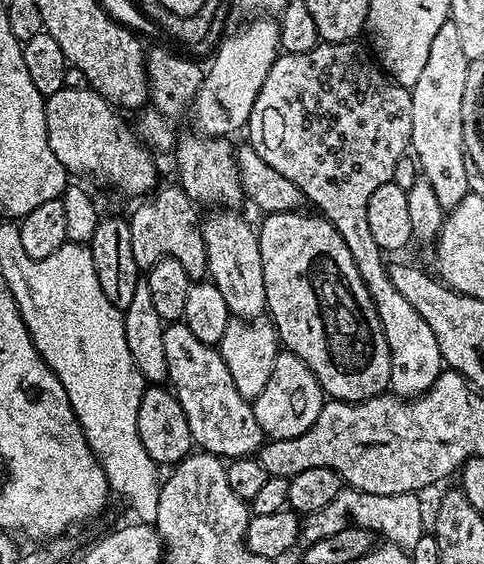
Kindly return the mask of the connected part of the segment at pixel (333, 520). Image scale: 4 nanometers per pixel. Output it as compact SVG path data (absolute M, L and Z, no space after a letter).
M344 488L329 502L329 506L321 506L321 510L306 513L301 524L301 540L304 545L317 542L321 538L329 538L340 530L350 528L368 528L373 534L387 540L398 537L402 542L416 540L424 535L423 504L420 497L413 492L405 494L367 494L356 488Z

